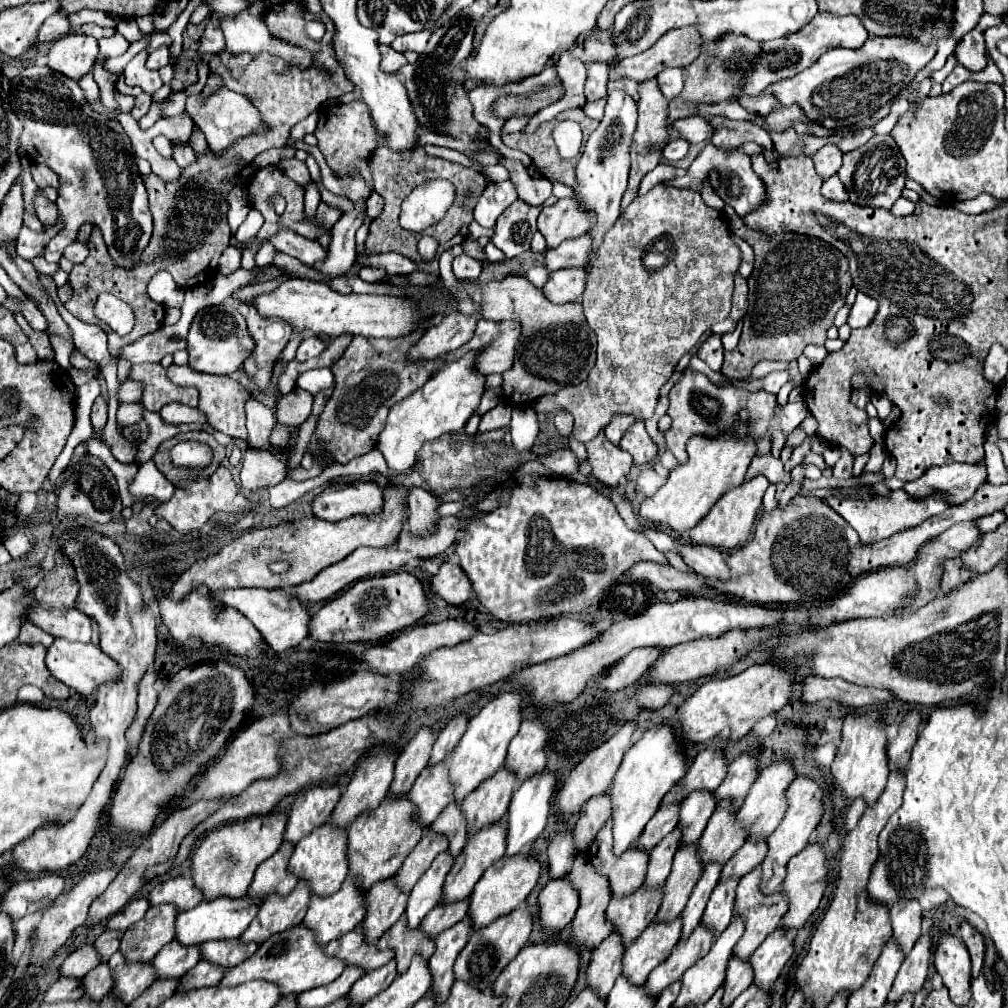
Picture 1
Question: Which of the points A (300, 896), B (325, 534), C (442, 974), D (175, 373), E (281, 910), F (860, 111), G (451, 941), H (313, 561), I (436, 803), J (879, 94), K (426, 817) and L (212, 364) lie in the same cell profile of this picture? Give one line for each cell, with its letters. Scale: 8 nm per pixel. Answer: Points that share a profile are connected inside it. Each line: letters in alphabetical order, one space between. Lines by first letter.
A E
B H
C G
D
F J
I K
L

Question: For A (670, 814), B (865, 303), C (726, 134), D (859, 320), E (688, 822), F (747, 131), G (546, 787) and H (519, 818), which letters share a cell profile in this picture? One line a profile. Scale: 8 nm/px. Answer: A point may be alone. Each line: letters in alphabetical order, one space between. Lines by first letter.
A
B D
C F
E
G H

